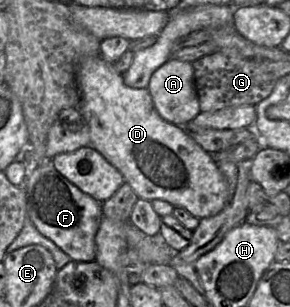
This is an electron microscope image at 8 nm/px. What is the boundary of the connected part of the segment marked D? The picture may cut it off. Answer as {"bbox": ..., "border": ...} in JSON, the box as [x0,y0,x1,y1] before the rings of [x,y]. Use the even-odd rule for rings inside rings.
{"bbox":[76,55,230,219],"border":[[[101,55],[80,60],[76,83],[80,93],[78,109],[89,127],[90,145],[119,170],[139,198],[167,201],[200,219],[214,216],[226,206],[230,200],[228,183],[212,155],[198,145],[182,126],[169,123],[159,115],[147,88],[127,86],[122,74]]]}

